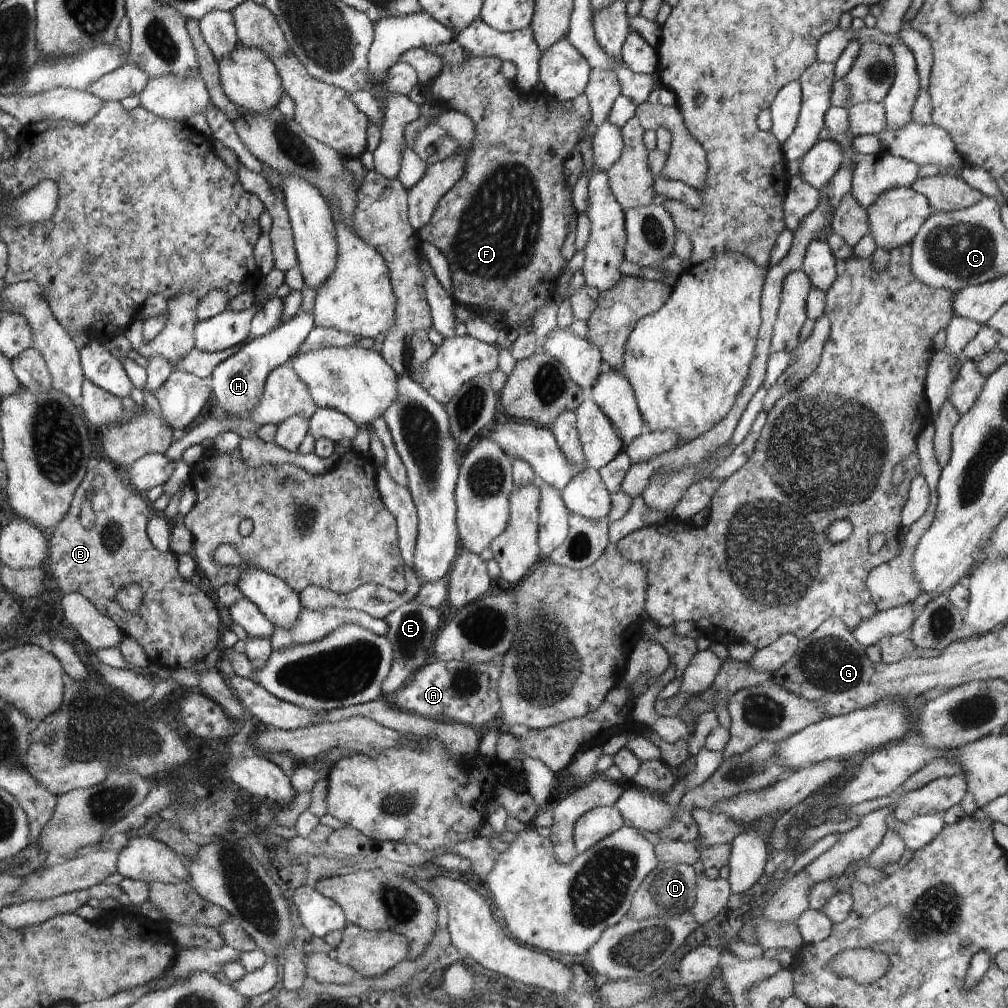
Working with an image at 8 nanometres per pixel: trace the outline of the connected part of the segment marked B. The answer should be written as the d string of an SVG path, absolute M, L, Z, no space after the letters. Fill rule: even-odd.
M100 460L94 461L88 467L84 480L80 483L80 486L75 490L74 497L70 503L70 508L68 512L64 515L64 518L51 529L47 530L47 544L48 544L48 560L46 562L47 569L53 574L53 577L58 583L58 588L61 588L62 594L70 593L80 593L85 596L95 607L100 614L107 616L110 620L114 621L114 624L123 632L124 636L128 635L132 637L142 648L144 652L148 655L148 658L152 662L152 666L165 672L176 670L178 668L193 668L193 665L200 663L206 657L214 657L218 650L221 648L218 640L220 640L220 616L218 615L218 610L216 609L216 604L212 603L212 600L204 591L198 588L198 586L193 585L190 581L185 581L180 574L178 574L178 556L172 551L159 551L155 549L150 538L148 538L148 533L146 530L148 521L150 517L158 514L159 511L154 509L154 506L147 500L144 495L138 493L126 480L123 480L118 472L118 467L113 464L110 460ZM88 500L92 512L96 515L96 522L92 528L84 528L80 523L80 510L82 510L82 504ZM130 585L138 585L142 589L142 604L138 608L137 613L129 613L124 610L116 602L116 595L120 589L126 588Z

